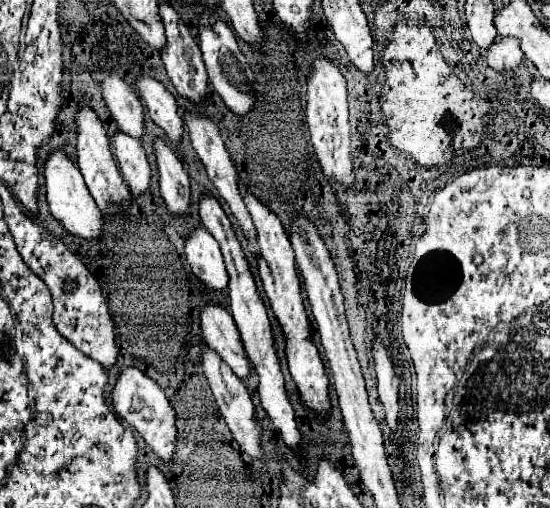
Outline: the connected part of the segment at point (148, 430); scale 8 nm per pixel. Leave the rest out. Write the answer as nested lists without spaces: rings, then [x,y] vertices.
[[[127,367],[121,371],[121,375],[117,377],[117,383],[111,391],[111,401],[115,411],[137,429],[137,433],[145,439],[145,443],[163,459],[169,461],[173,457],[173,449],[175,449],[175,437],[177,437],[177,429],[175,429],[175,411],[171,407],[171,403],[167,401],[165,393],[159,389],[159,385],[149,379],[145,373],[141,373],[137,367]]]

